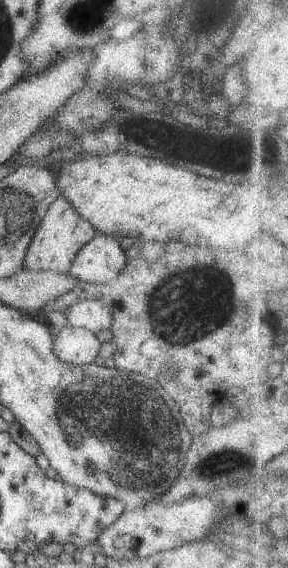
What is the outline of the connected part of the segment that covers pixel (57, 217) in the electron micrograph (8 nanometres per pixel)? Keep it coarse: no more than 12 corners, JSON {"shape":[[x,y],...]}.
{"shape":[[65,197],[49,205],[23,266],[67,273],[97,233]]}

